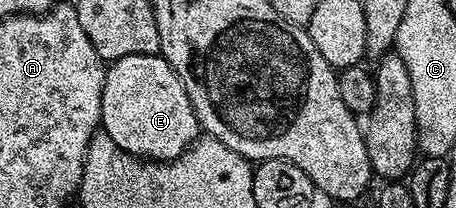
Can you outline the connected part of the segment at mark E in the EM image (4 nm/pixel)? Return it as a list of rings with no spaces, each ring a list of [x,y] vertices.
[[[161,54],[120,57],[107,66],[100,127],[120,149],[147,161],[180,157],[200,135],[192,101],[188,101],[180,77]]]

